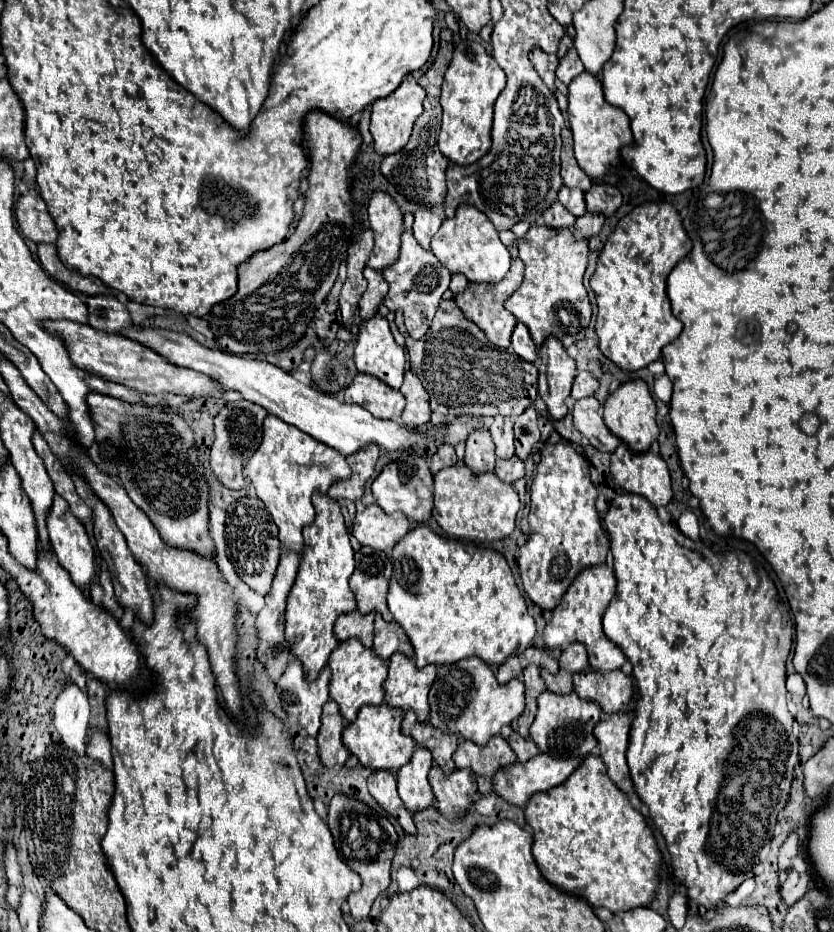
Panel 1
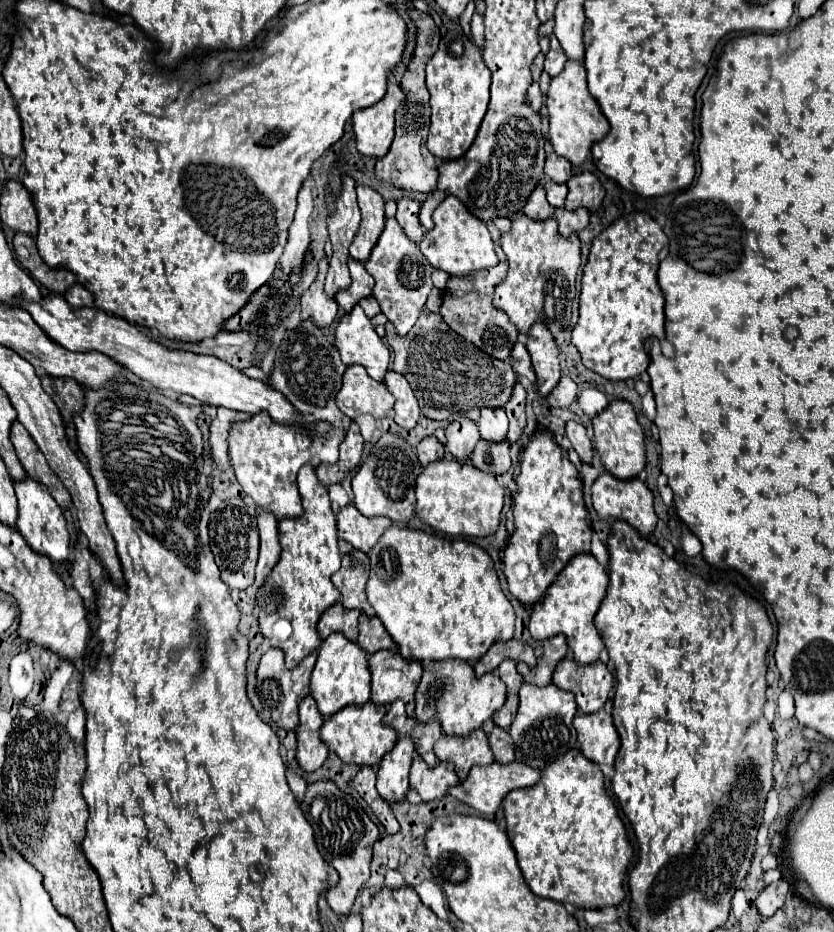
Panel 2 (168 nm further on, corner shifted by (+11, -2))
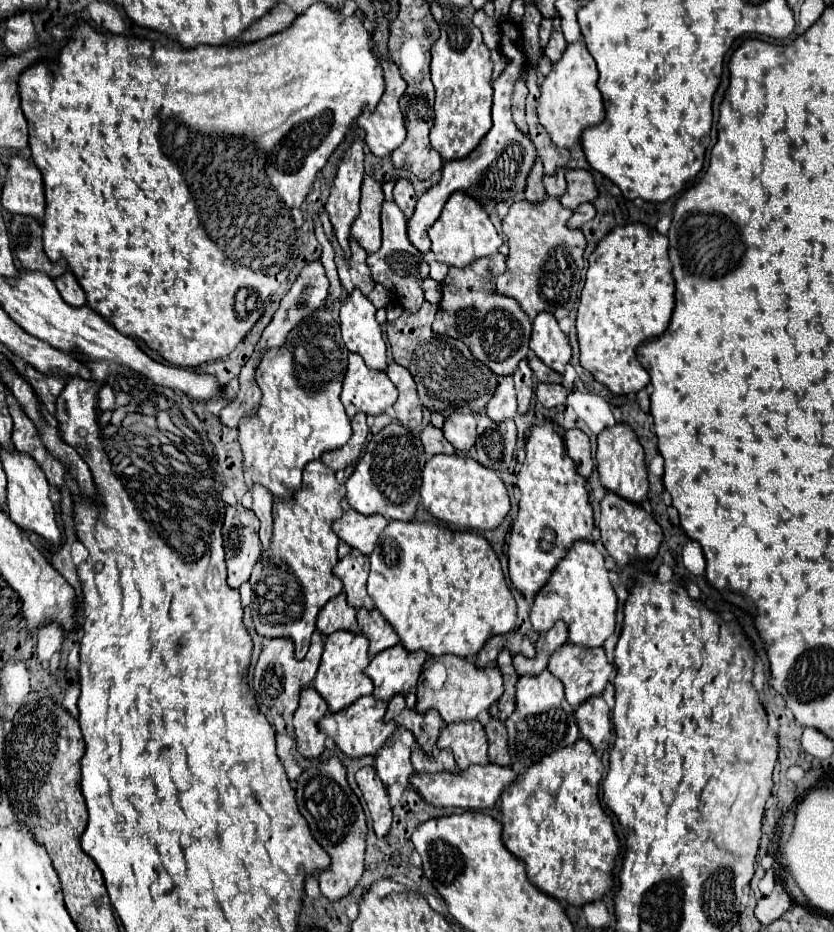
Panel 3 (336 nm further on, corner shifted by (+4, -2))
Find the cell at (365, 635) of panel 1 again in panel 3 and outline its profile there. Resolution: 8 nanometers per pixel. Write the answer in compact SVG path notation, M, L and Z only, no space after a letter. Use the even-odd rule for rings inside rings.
M339 593L337 597L333 597L331 601L325 603L325 607L317 615L317 629L325 637L335 633L335 631L341 631L341 629L359 633L359 625L357 625L357 619L355 619L355 609L347 605L345 593Z

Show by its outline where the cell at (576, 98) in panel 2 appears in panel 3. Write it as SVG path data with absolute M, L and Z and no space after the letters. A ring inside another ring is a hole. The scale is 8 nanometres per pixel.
M575 41L567 45L563 57L553 65L541 83L541 99L537 105L539 123L547 129L557 147L573 147L579 143L585 127L597 125L603 119L603 99L597 89L597 69L593 57L589 57L585 43Z

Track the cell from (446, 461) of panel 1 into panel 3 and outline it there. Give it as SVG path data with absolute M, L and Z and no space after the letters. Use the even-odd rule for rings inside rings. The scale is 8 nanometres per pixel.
M427 425L423 431L421 431L421 441L423 441L423 447L425 447L425 453L427 455L437 455L437 453L455 453L453 445L443 437L443 431L433 427L433 425Z

